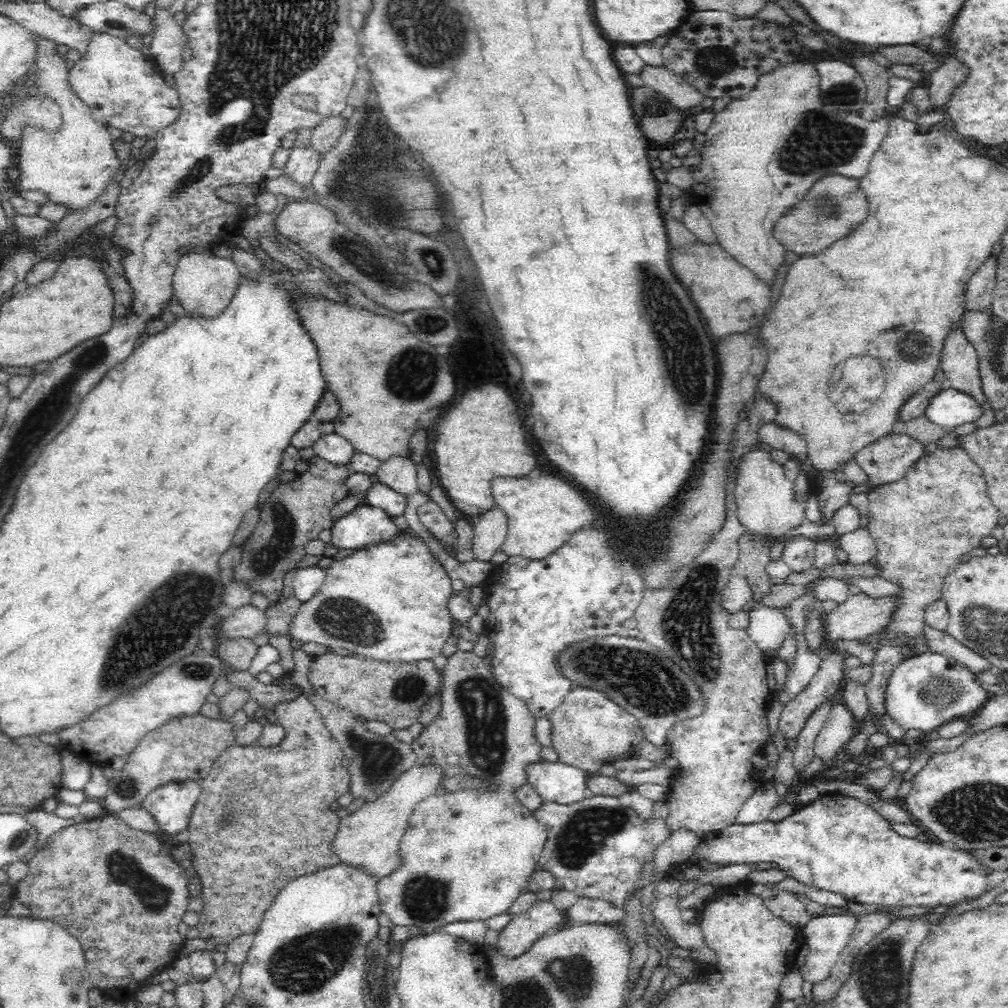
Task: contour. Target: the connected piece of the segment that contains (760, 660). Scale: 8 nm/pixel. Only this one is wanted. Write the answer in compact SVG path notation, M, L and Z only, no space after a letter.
M724 517L719 529L705 540L701 551L688 564L672 572L668 584L643 589L643 597L633 616L637 620L639 632L644 634L643 639L653 644L689 676L699 690L704 707L698 716L671 724L666 735L667 750L674 760L678 760L676 768L672 770L674 784L668 789L664 800L669 810L664 819L665 827L672 833L687 828L699 837L726 828L735 822L742 804L764 784L760 769L756 768L752 760L763 756L766 742L770 740L767 713L778 694L775 676L771 659L766 659L746 629L730 627L730 611L722 605L724 587L738 569L738 538L742 534L745 534L745 528L738 518Z

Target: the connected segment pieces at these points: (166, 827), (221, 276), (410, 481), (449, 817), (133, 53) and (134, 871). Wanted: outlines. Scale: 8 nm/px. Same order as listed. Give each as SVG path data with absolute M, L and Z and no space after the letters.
M182 780L150 792L141 802L141 807L152 815L160 832L184 836L200 793L200 783Z
M185 252L178 259L172 280L172 295L186 311L200 311L206 317L217 315L233 297L239 270L230 258L202 252Z
M392 456L386 462L381 462L376 475L380 482L409 497L419 492L416 466L406 456Z
M486 786L480 790L458 789L452 792L447 791L446 794L434 793L428 795L411 808L407 824L408 826L401 834L399 847L397 848L399 865L391 873L377 879L375 885L382 913L387 914L395 926L415 926L421 928L426 934L442 930L446 924L452 922L485 921L499 914L508 913L508 909L516 902L516 898L522 894L522 890L527 887L530 878L535 873L534 868L538 864L547 841L545 826L535 817L532 809L528 809L526 804L520 801L520 797L516 795L516 792L508 787Z
M93 30L86 54L78 63L71 65L68 78L68 83L76 95L92 109L96 120L106 127L119 128L122 132L130 132L136 137L154 137L159 128L169 125L179 113L178 90L166 83L164 75L156 69L151 60L144 57L141 50L132 48L120 37Z
M114 814L107 817L96 817L92 820L82 821L77 824L70 824L66 828L60 829L52 834L44 844L44 848L36 853L32 859L27 862L27 874L20 882L14 886L16 898L24 902L30 908L30 917L35 920L54 920L56 924L68 928L72 936L80 942L85 955L85 966L90 974L92 985L101 990L111 990L109 992L112 999L126 1003L132 1000L147 982L148 978L156 970L166 970L180 956L184 938L180 936L179 924L182 922L184 913L190 901L189 890L187 889L187 874L183 868L173 860L170 855L164 856L160 852L160 843L155 835L143 830L130 828L125 822L122 822Z

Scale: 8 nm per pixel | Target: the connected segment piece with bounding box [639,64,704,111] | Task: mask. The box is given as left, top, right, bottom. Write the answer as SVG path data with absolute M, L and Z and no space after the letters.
M645 64L639 74L646 87L666 97L679 111L701 104L704 98L694 86L687 84L663 64L660 67Z

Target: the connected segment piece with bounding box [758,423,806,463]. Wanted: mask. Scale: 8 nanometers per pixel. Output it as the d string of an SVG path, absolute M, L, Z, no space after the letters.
M766 424L760 428L759 444L771 450L780 450L794 455L803 463L806 461L806 443L798 434L782 429L777 424Z

